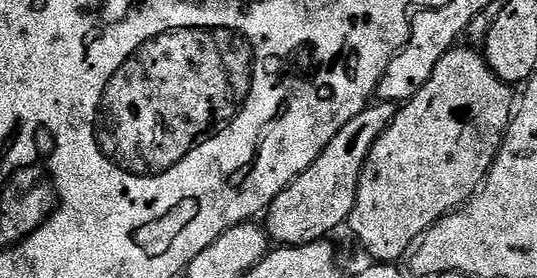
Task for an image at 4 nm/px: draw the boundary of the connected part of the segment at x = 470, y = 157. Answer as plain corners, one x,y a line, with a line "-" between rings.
455,46
447,54
443,54
443,58
439,58
439,66
435,66
435,70
432,72
427,86
423,86
423,90
419,90
419,94
415,94
415,98
411,98
405,104
398,107
397,112
393,115
393,121
387,126
387,130
383,130
383,134
375,142
375,146
371,146
371,150
365,159
365,165
359,178
357,201
349,215
347,228
353,231
353,236
361,243
362,250
367,255
373,256
369,258
377,262
400,261
400,256
402,255
402,259
436,220
441,220
444,216
448,216
456,208
460,208
461,205
466,204
477,193
478,188
485,181
485,175
491,170
491,166
495,162
497,151
501,148
501,143
505,137
505,131
509,129
509,122
515,115
515,92
514,96
513,92
514,89
510,85
504,84
492,72
489,68
489,63
485,61
484,55
476,47

